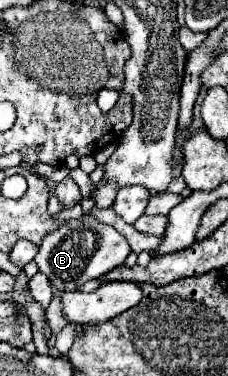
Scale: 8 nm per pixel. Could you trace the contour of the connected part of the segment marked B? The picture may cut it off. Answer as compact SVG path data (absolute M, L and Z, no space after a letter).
M81 217L63 223L55 233L47 235L39 245L35 263L57 291L75 291L89 279L103 277L107 271L123 265L129 253L129 243L111 225L103 225L93 217Z

